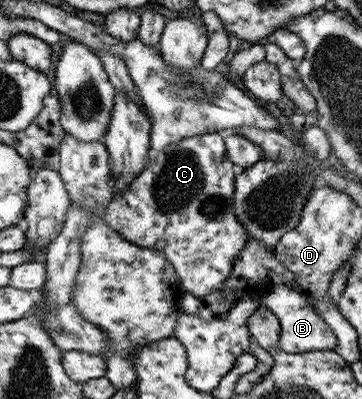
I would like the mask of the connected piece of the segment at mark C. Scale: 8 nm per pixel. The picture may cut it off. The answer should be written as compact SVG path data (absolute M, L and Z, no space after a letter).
M222 133L202 134L184 139L154 154L150 164L124 190L116 192L111 204L107 205L103 220L123 234L127 241L140 248L151 248L166 254L181 279L183 291L197 298L206 297L223 288L223 282L231 276L236 257L248 246L249 232L233 212L234 162L228 155L225 135Z

